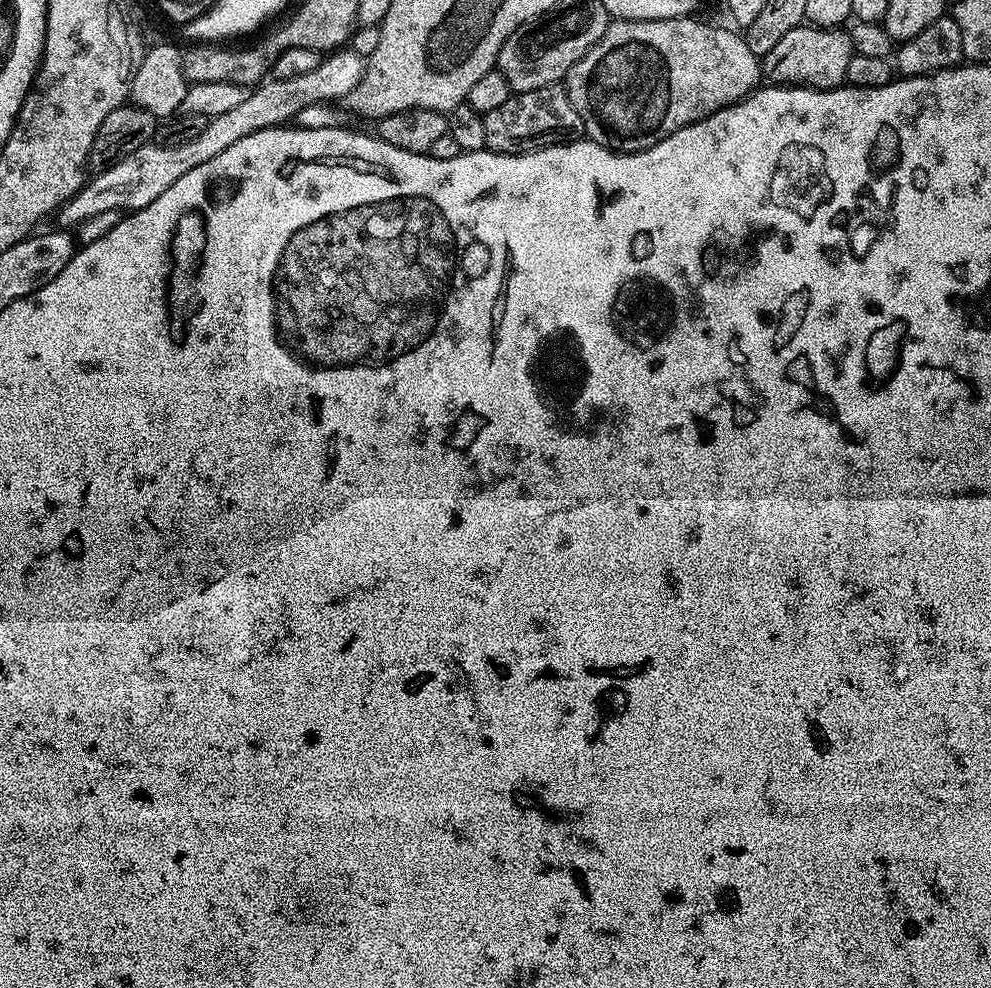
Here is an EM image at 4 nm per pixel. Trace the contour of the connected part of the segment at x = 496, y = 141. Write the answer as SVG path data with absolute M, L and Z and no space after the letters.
M563 83L542 86L529 92L513 92L502 106L483 113L486 126L485 149L489 152L514 154L515 152L537 152L555 144L573 144L584 136L584 123L574 110Z

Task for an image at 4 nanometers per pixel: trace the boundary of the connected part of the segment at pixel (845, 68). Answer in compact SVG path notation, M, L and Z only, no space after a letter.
M805 22L790 30L762 57L762 72L776 86L839 88L847 81L852 51L851 31L839 28L814 28Z

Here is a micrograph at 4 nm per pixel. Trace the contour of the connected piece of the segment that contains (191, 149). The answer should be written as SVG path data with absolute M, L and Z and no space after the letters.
M336 50L325 55L316 70L309 70L298 78L265 79L259 86L253 87L244 102L237 107L209 119L206 130L194 138L181 144L166 146L162 142L153 142L134 150L134 154L126 154L116 164L101 168L96 177L89 179L80 191L70 197L55 213L59 227L64 230L75 229L84 219L94 214L105 213L106 210L118 211L121 214L137 212L139 208L150 206L158 194L166 194L182 174L190 174L194 166L202 166L202 162L210 162L210 158L218 158L222 150L230 150L234 142L247 136L253 136L258 130L279 128L295 121L296 115L306 106L343 101L362 82L365 57L354 54L350 50Z

